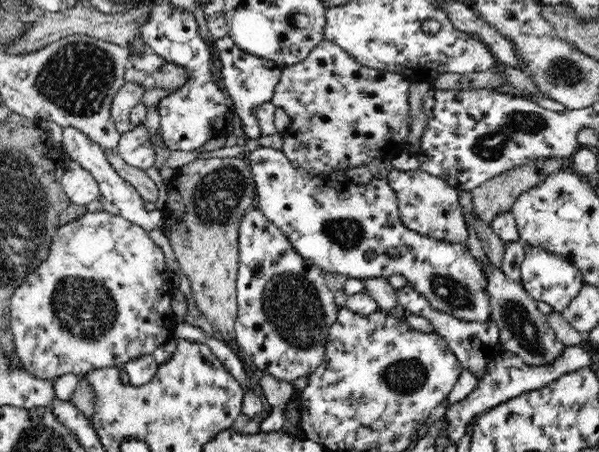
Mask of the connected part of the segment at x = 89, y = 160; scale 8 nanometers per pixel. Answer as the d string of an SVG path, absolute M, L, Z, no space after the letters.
M74 127L63 128L63 140L60 143L65 155L69 156L76 162L80 163L86 170L91 172L91 175L99 184L99 193L104 197L103 210L110 214L124 217L126 220L132 221L134 224L145 228L147 231L154 228L165 229L167 222L166 216L159 209L155 211L146 211L144 207L145 201L141 195L129 182L126 182L117 172L115 168L108 162L105 151L100 145L86 137L80 129Z

